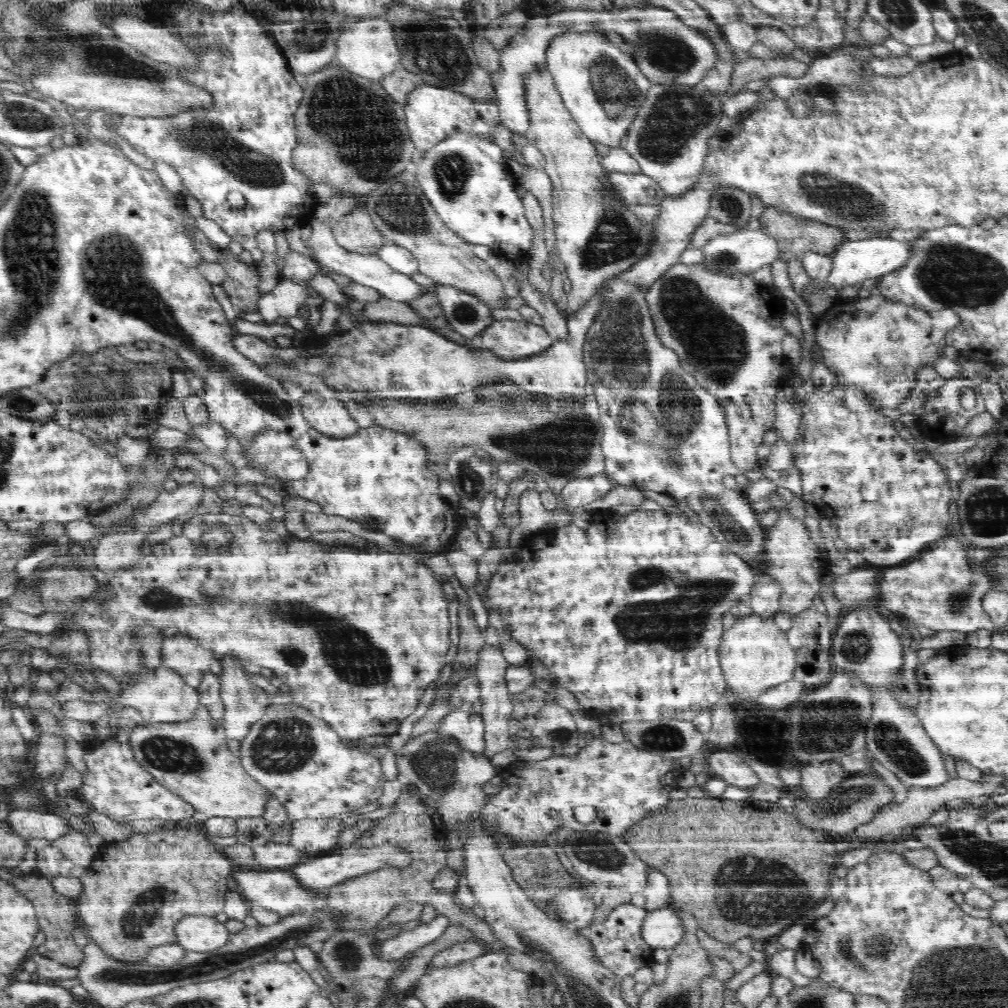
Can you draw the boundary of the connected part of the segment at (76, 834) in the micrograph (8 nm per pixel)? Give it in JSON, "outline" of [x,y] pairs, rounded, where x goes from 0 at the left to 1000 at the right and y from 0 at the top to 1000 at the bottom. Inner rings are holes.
{"outline":[[[70,822],[63,829],[53,833],[51,838],[59,841],[73,857],[87,861],[96,849],[97,842],[89,838],[83,826]]]}

